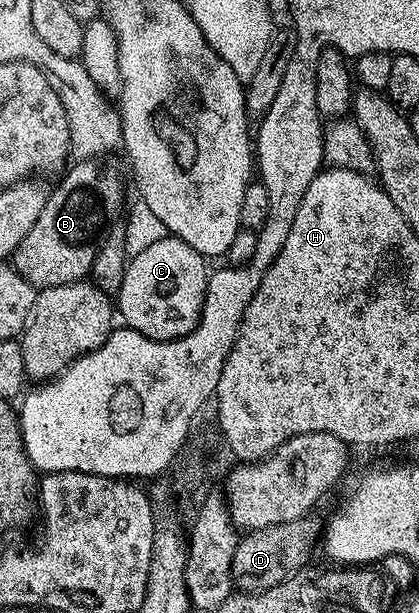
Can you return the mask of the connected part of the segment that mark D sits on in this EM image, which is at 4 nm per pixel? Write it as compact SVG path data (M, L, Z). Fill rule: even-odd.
M313 516L291 520L287 524L275 524L259 530L242 533L237 539L235 560L231 560L233 584L238 591L258 594L287 582L298 572L304 571L309 562L313 545L318 545L323 526Z

